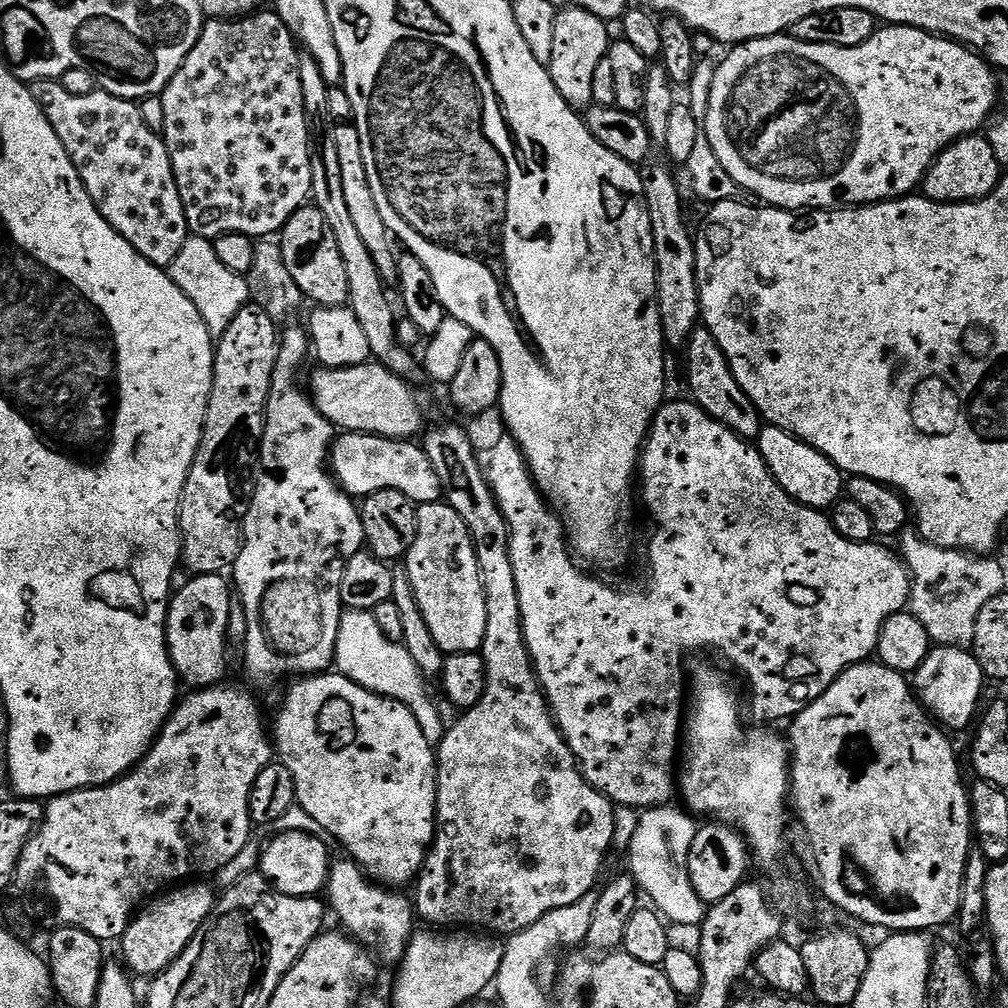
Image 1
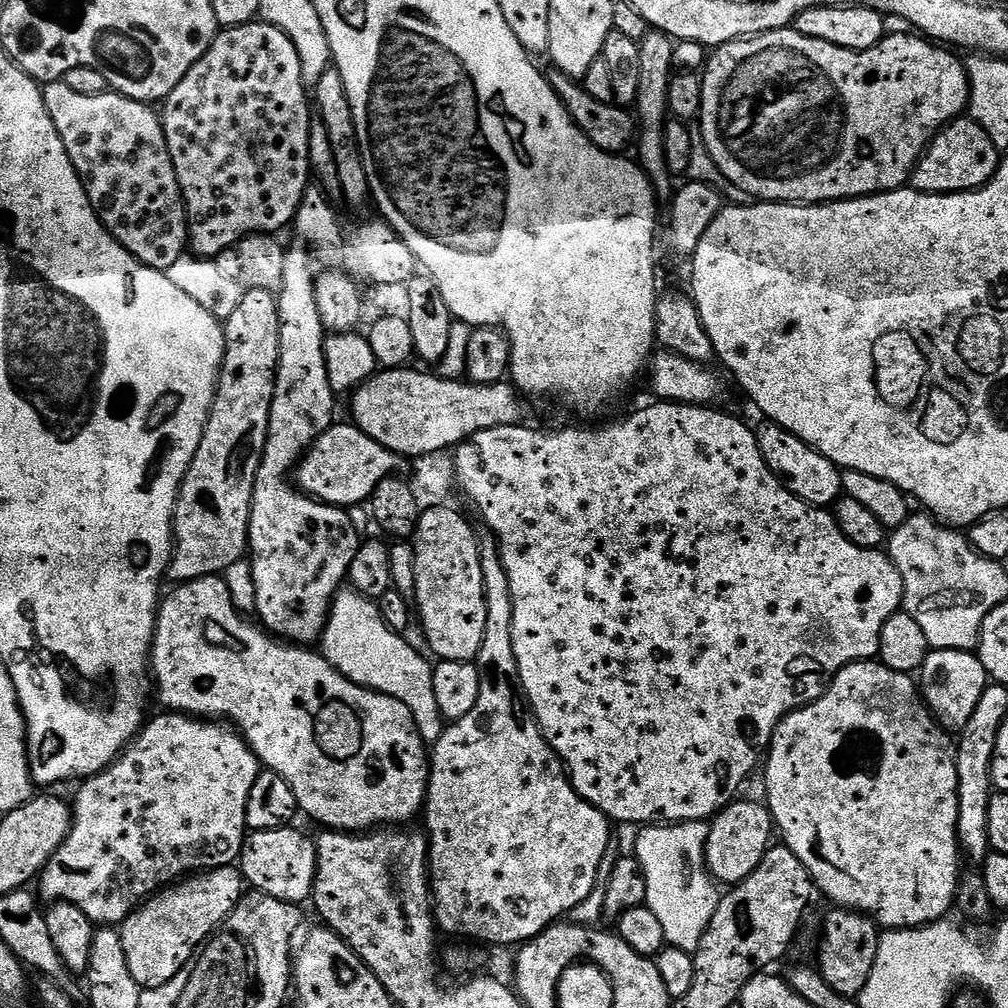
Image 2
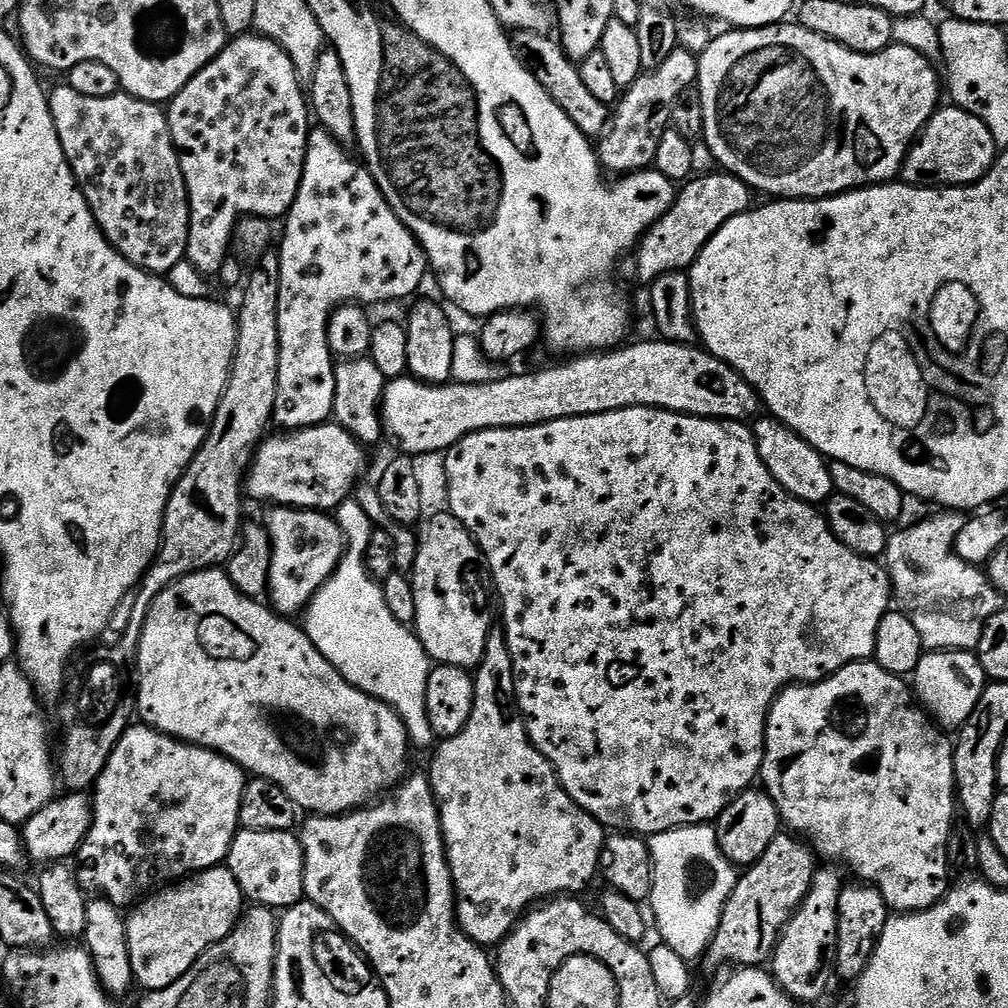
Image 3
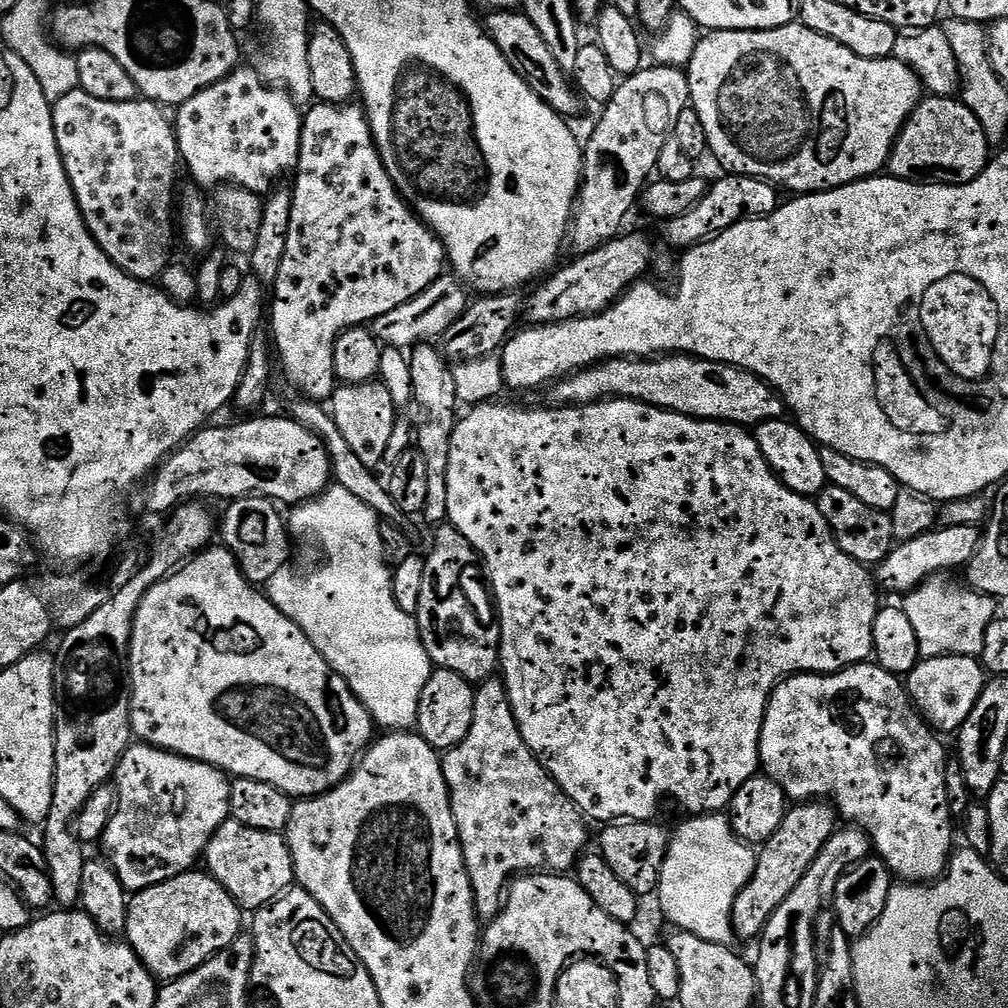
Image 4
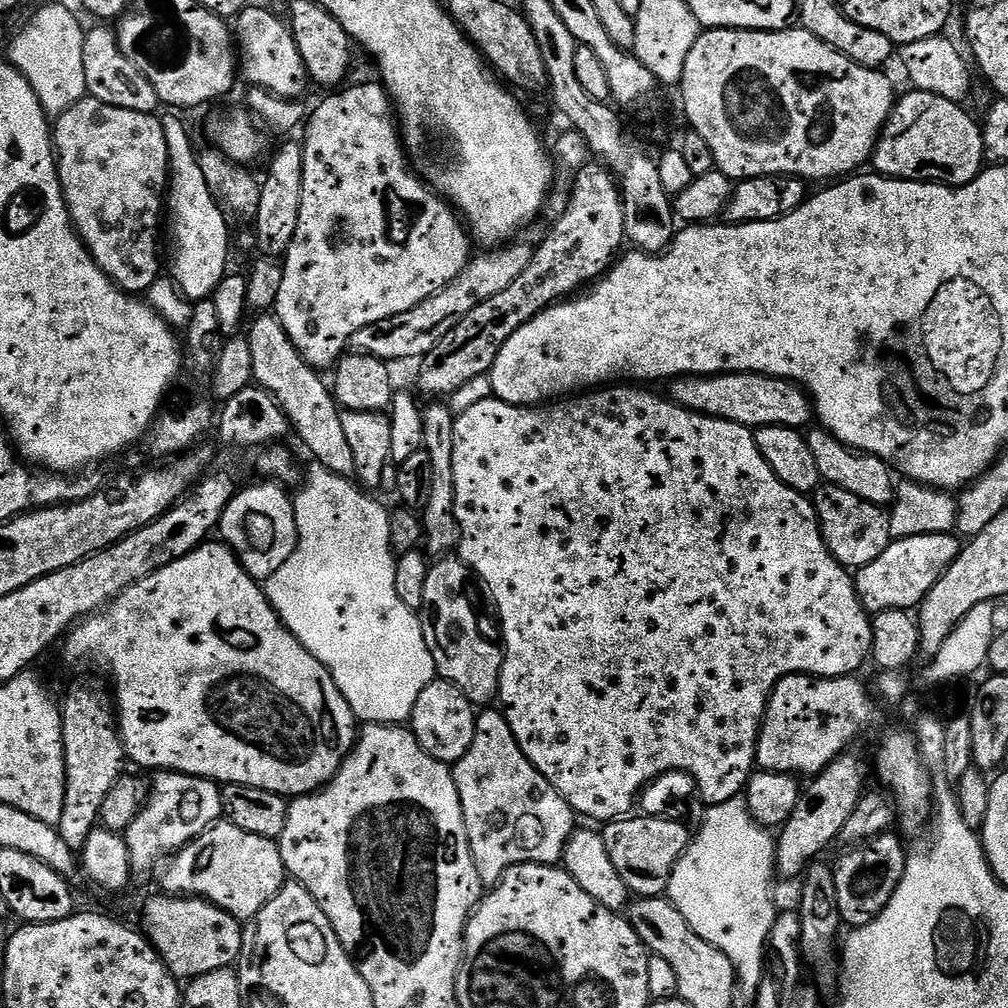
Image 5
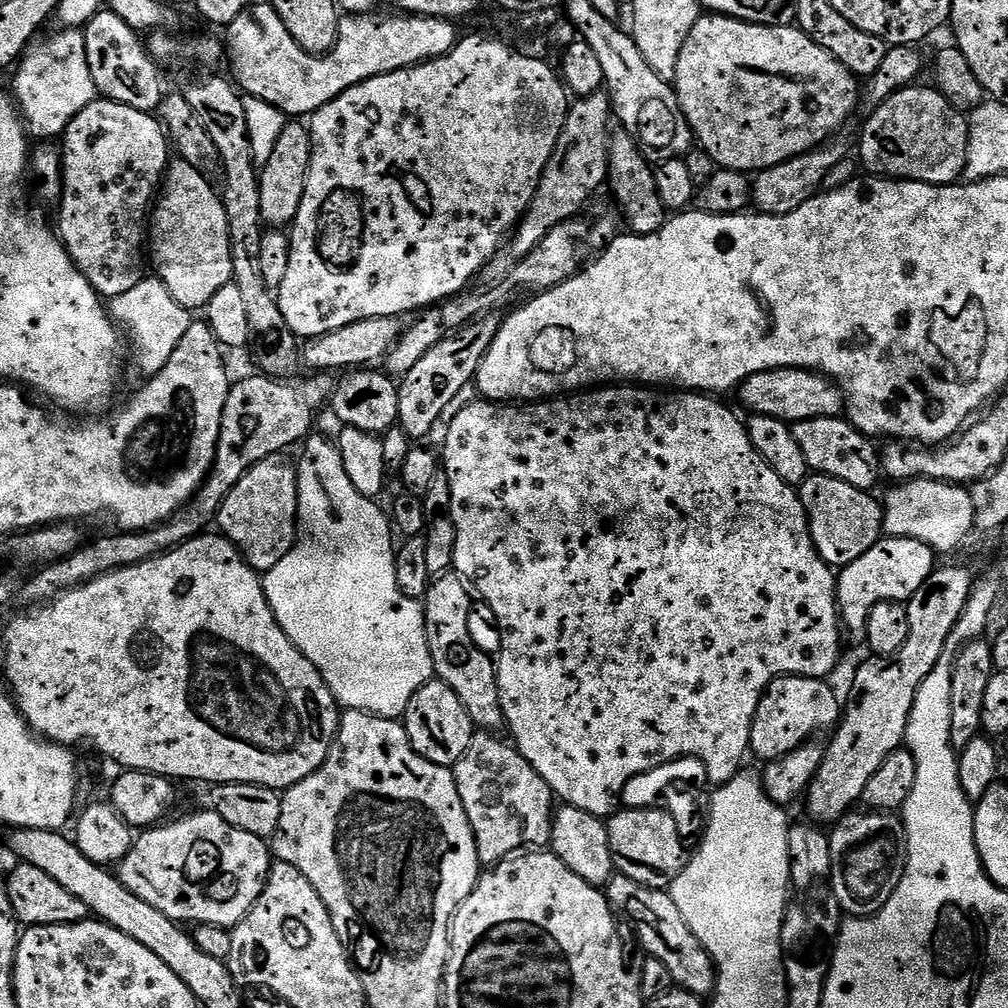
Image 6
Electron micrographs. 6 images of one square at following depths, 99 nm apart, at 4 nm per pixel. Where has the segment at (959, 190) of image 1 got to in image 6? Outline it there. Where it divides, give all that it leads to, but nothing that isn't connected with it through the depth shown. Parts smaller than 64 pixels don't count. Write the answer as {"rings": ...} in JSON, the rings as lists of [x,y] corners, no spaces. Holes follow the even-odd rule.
{"rings":[[[909,86],[867,117],[860,136],[860,160],[877,177],[949,185],[964,175],[968,120],[935,87]]]}

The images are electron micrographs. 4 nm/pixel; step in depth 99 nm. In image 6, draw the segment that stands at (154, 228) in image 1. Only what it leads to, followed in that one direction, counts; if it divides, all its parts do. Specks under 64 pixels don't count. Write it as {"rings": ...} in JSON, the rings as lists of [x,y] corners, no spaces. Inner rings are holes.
{"rings":[[[95,98],[65,126],[62,141],[64,141],[64,144],[62,143],[64,182],[58,201],[58,207],[60,207],[60,228],[58,227],[59,239],[68,252],[69,258],[76,264],[77,270],[90,282],[90,286],[94,286],[94,290],[98,295],[102,298],[121,296],[122,294],[126,294],[126,290],[134,290],[134,286],[138,286],[138,282],[142,282],[146,279],[144,264],[146,268],[146,229],[150,224],[150,209],[157,199],[158,189],[165,179],[166,169],[170,163],[170,155],[168,156],[168,148],[170,152],[170,141],[166,135],[166,129],[163,123],[161,123],[153,113],[134,110],[130,106],[122,106],[113,100]]]}

